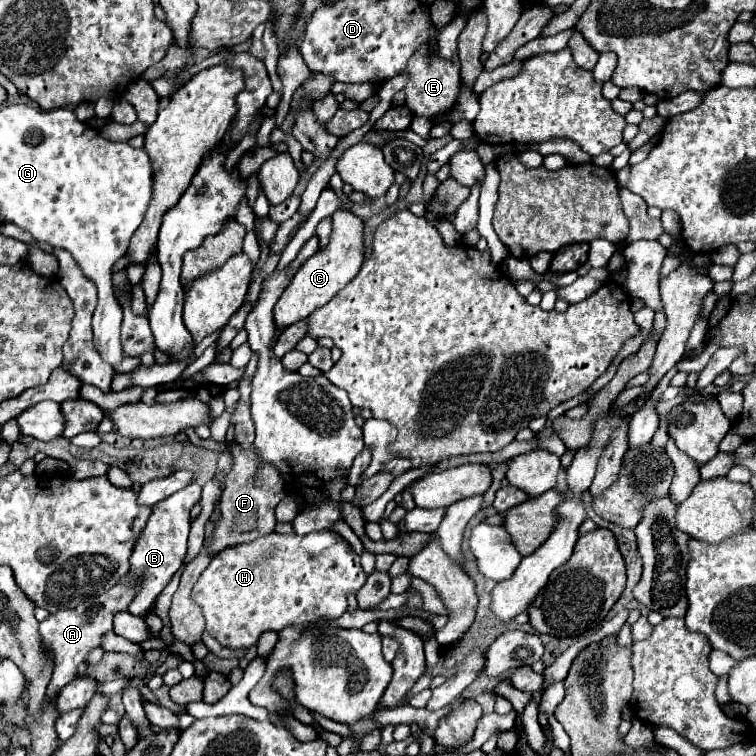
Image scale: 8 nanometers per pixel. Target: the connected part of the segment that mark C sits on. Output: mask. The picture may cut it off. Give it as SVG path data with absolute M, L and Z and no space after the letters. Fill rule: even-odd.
M337 211L333 215L333 233L331 233L329 247L309 257L297 269L293 283L289 283L289 287L283 291L281 299L277 301L273 309L275 327L277 329L289 327L301 319L307 319L317 307L323 307L337 291L341 291L341 287L349 283L349 279L353 279L353 275L357 275L363 259L365 259L363 257L363 221L351 211Z

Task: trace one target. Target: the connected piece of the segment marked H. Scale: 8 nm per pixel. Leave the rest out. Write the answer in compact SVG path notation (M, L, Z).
M315 531L305 537L295 533L289 535L267 535L265 539L257 539L257 543L227 547L217 553L209 567L201 573L199 581L193 587L193 599L201 605L207 631L223 645L231 649L251 647L257 643L261 633L265 631L281 631L287 625L303 625L317 617L337 619L347 609L347 593L357 593L367 575L359 565L359 555L353 557L351 545L333 531Z

